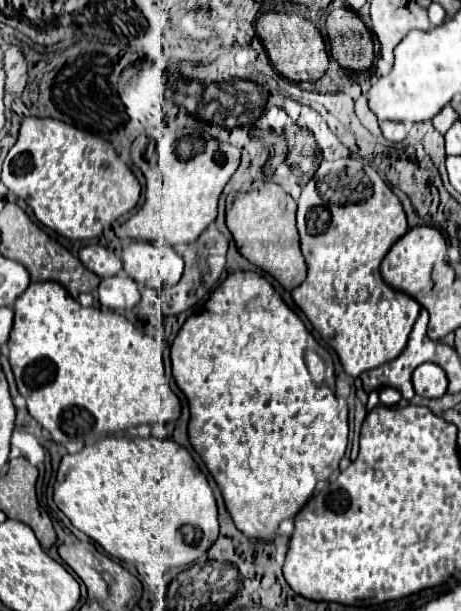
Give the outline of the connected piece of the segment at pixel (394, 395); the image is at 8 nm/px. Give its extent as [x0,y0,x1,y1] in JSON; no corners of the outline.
[380,387,402,405]

